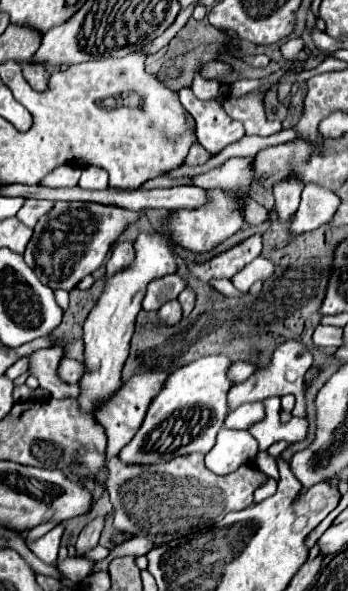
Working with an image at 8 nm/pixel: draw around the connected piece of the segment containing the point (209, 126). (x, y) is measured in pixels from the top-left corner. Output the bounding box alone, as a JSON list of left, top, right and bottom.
[180,85,244,155]

